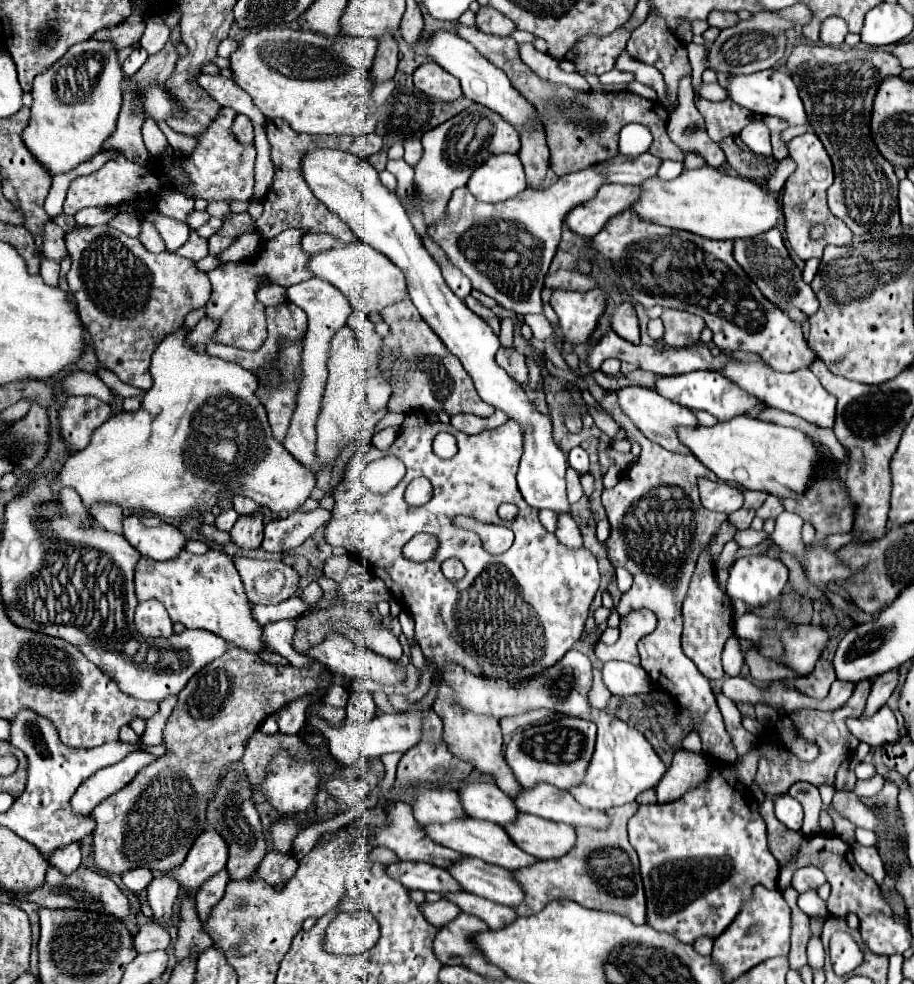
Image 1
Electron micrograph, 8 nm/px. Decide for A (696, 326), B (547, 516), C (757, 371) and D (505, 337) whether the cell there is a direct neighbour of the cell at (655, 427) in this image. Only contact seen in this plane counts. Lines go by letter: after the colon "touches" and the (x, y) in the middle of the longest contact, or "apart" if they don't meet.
A: apart
B: apart
C: apart
D: apart

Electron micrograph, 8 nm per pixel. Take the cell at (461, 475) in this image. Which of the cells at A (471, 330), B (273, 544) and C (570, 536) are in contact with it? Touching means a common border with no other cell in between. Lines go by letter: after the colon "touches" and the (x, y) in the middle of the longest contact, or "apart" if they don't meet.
A: touches (518, 467)
B: touches (330, 519)
C: touches (565, 545)

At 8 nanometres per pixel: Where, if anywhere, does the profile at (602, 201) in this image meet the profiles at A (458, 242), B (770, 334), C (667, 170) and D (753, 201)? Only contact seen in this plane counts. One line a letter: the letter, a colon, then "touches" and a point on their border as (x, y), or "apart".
A: touches (582, 203)
B: touches (609, 220)
C: apart
D: touches (639, 196)

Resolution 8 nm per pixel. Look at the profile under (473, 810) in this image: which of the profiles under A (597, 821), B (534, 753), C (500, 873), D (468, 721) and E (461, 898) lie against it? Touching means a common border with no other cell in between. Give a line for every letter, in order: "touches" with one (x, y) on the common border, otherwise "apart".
A: touches (515, 805)
B: apart
C: apart
D: touches (501, 789)
E: apart

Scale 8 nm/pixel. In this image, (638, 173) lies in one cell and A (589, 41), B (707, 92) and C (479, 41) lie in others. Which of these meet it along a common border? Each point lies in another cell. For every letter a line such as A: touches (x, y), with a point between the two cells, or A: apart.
A: apart
B: apart
C: touches (655, 155)

